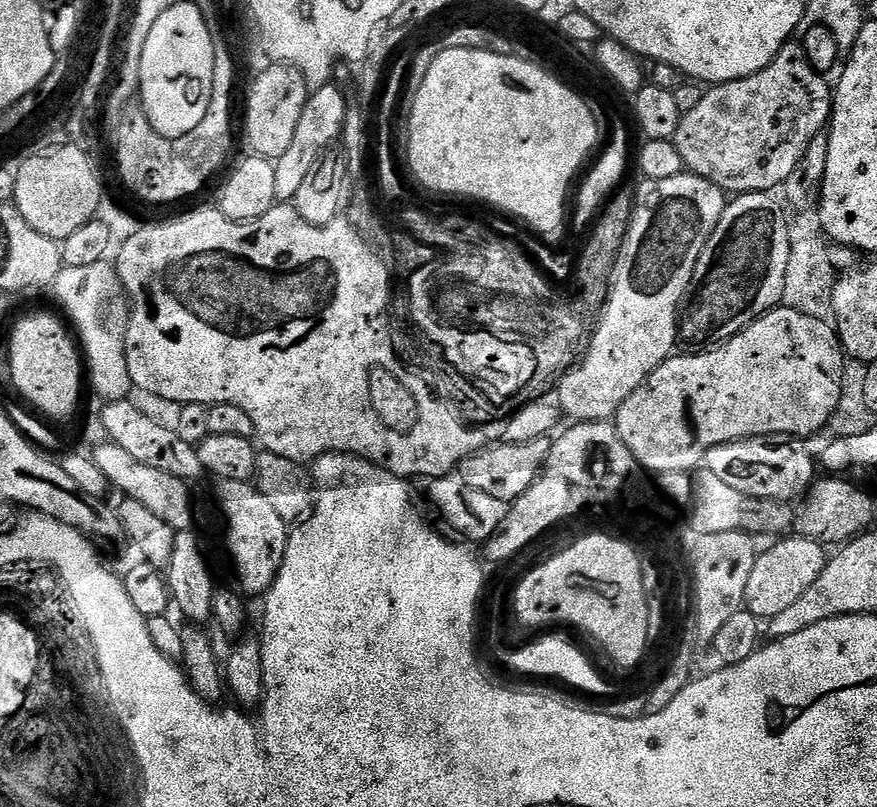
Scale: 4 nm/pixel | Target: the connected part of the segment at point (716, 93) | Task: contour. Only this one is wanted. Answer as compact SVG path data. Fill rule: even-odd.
M789 42L784 45L784 49L772 59L770 64L758 70L758 74L750 74L744 78L731 80L725 84L718 84L709 87L705 91L702 102L698 102L698 106L694 106L694 110L683 113L680 117L680 125L674 137L674 143L678 154L682 154L682 162L685 169L691 172L694 176L701 176L706 178L714 186L724 189L728 194L739 194L741 192L772 192L781 186L784 186L790 174L794 173L795 167L802 161L802 156L806 154L806 148L810 146L811 140L819 132L827 129L832 119L832 97L834 95L833 89L830 84L827 84L825 77L821 72L809 62L804 53L803 47L799 43Z

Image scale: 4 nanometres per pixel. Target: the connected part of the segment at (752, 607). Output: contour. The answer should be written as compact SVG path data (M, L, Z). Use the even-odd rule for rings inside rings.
M792 534L787 538L777 539L773 544L776 544L773 548L768 548L765 552L763 549L757 555L754 570L751 571L746 585L744 603L747 611L761 618L782 614L782 610L788 609L796 599L802 598L802 594L806 594L806 590L814 586L826 563L825 545L815 538Z

